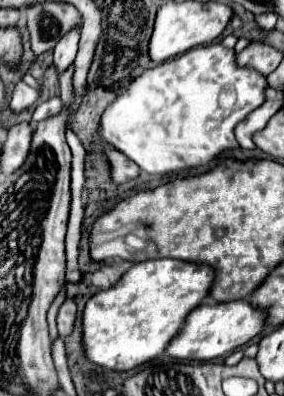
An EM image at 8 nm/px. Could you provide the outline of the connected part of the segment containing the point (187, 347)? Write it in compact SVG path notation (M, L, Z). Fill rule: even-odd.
M227 301L227 303L201 303L185 317L183 327L165 347L164 356L179 360L197 359L213 361L233 349L249 343L255 335L263 331L265 315L261 309L253 309L249 301Z

